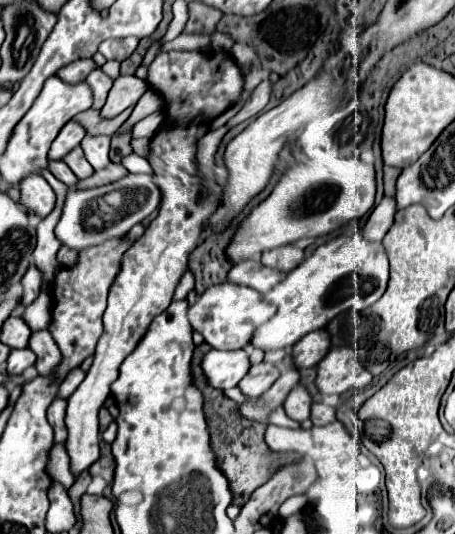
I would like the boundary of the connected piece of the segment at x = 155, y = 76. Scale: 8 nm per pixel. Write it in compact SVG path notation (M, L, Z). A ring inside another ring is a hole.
M169 51L159 53L149 65L149 85L163 95L169 115L169 125L153 137L149 155L163 201L159 215L123 257L121 271L109 291L109 305L103 315L105 331L97 343L93 365L83 383L67 399L65 425L69 435L65 449L73 477L79 477L99 459L99 409L109 395L111 383L119 375L119 365L143 339L151 321L169 307L173 291L187 269L189 253L195 249L203 227L207 227L211 215L217 211L217 193L203 199L203 203L197 203L201 191L195 163L197 139L207 133L207 121L221 115L239 99L243 91L243 73L227 53L211 53L207 57L201 51Z

